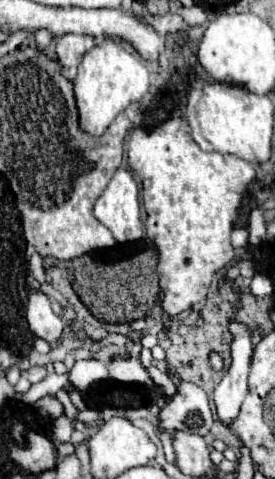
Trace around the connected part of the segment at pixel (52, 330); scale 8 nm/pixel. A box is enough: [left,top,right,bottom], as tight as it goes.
[26,289,63,343]

